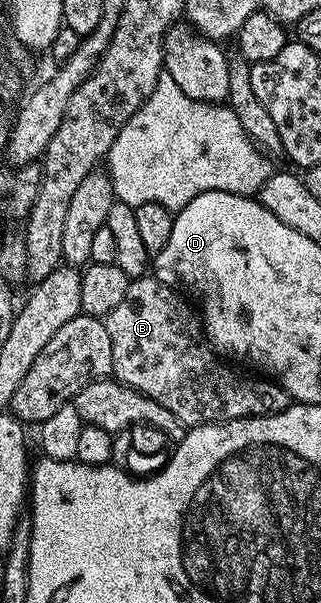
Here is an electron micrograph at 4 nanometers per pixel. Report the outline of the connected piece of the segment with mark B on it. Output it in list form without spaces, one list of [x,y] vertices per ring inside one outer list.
[[[153,274],[131,279],[124,301],[112,309],[104,322],[108,337],[112,337],[113,378],[164,405],[164,409],[187,428],[199,427],[202,423],[251,419],[253,415],[275,415],[291,406],[290,395],[279,383],[269,377],[233,371],[226,364],[229,362],[219,358],[205,341],[199,342],[198,359],[189,363],[186,358],[202,331],[199,312],[185,294],[155,279]]]

